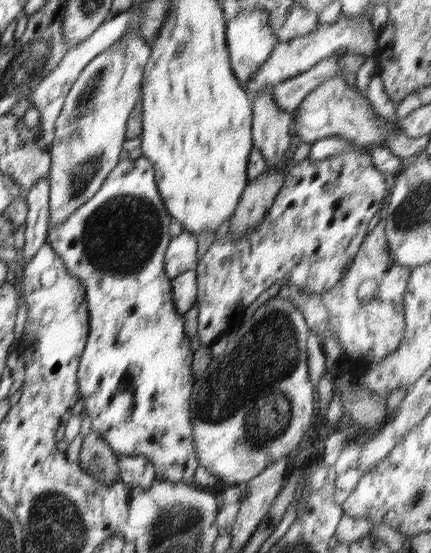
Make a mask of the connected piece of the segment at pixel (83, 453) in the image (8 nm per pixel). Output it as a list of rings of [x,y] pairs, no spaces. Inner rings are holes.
[[[90,431],[81,444],[79,465],[102,485],[110,485],[119,478],[119,455],[96,431]]]

